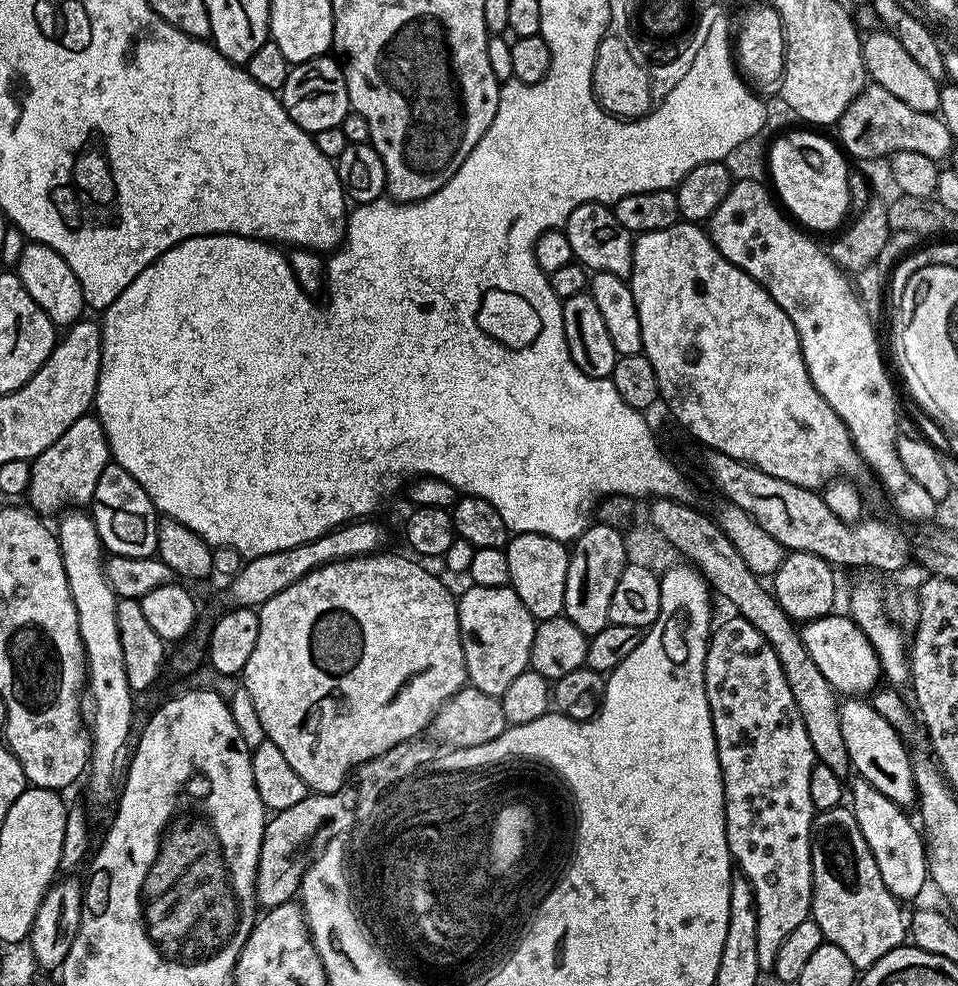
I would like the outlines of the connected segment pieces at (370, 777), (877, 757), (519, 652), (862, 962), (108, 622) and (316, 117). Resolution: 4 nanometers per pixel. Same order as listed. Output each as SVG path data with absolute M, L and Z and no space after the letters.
M391 748L390 751L383 752L381 756L376 756L363 765L364 781L360 784L360 792L356 788L349 787L339 792L310 794L302 798L302 802L290 806L290 810L275 813L264 826L262 850L258 858L258 874L256 875L257 905L267 910L295 901L300 890L300 880L304 877L304 871L310 863L308 851L311 848L323 849L328 841L343 837L357 823L356 807L360 804L360 796L364 800L375 801L376 792L383 793L391 789L397 781L411 773L408 772L411 768L412 760L404 753L404 750Z
M848 698L840 705L842 722L842 742L846 742L846 754L851 771L859 779L870 782L874 790L882 790L890 802L908 806L916 799L916 783L912 773L912 760L908 748L904 745L905 737L897 732L871 702L864 698Z
M468 586L464 593L459 593L456 609L462 638L462 654L468 671L467 683L482 690L482 694L499 698L506 686L510 686L510 682L518 678L518 674L529 671L538 621L530 614L530 610L526 610L526 606L522 606L522 598L518 598L511 586Z
M841 806L834 810L817 812L812 820L812 911L811 919L818 922L827 943L838 946L846 958L858 970L866 970L878 958L901 947L906 940L906 916L900 913L901 905L896 897L886 890L882 874L878 874L878 862L862 838L858 818L854 818L851 807Z
M68 510L60 518L60 528L57 527L55 533L60 541L62 566L66 570L70 598L74 598L74 610L78 612L78 630L84 647L86 691L80 702L80 711L88 737L92 740L92 757L88 760L86 781L89 794L96 800L104 800L111 794L112 783L116 780L116 759L132 732L134 693L126 678L125 663L122 662L116 618L118 597L104 573L105 557L100 556L102 545L96 523L84 510Z
M331 55L291 65L282 89L282 99L293 122L313 134L318 130L338 128L350 111L343 67Z

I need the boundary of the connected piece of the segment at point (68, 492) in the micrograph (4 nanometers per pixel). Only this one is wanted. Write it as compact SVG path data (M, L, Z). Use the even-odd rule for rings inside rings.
M94 414L78 418L78 422L74 422L74 426L70 426L70 430L66 430L66 434L54 442L54 446L42 450L42 454L31 461L27 503L37 514L59 513L69 505L91 505L94 486L98 486L98 478L102 478L102 470L106 470L109 462L108 439L102 430L102 422Z

